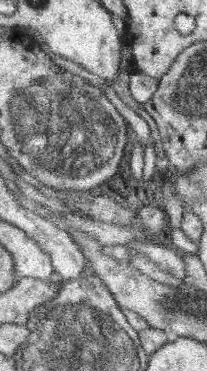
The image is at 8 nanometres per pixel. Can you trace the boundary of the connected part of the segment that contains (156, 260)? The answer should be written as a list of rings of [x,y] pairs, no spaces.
[[[133,242],[128,246],[135,251],[142,250],[146,256],[158,267],[163,270],[164,285],[170,285],[170,277],[177,277],[182,280],[186,276],[186,269],[179,251],[170,244],[141,244],[140,242]]]

